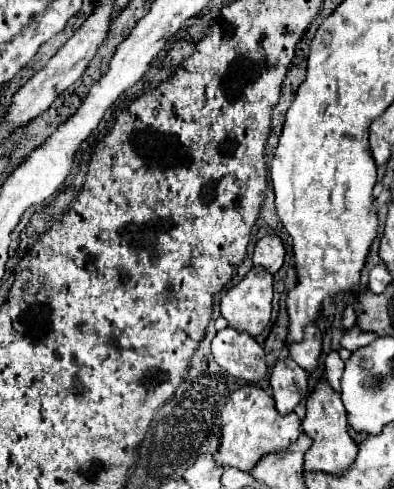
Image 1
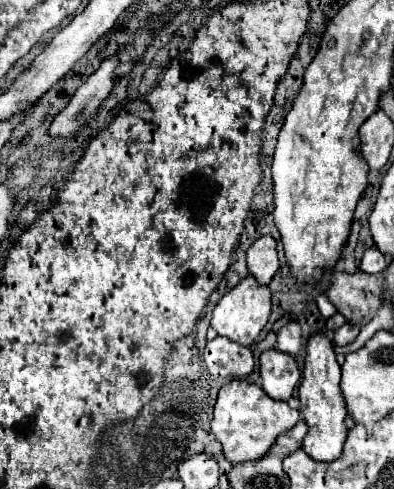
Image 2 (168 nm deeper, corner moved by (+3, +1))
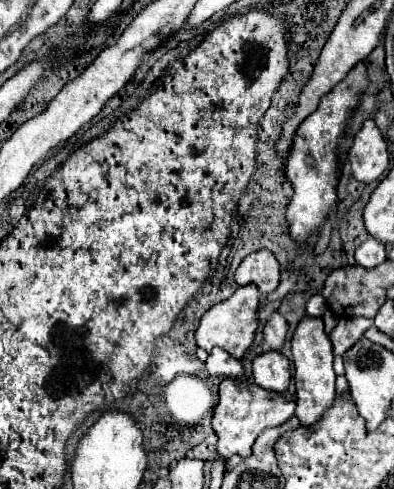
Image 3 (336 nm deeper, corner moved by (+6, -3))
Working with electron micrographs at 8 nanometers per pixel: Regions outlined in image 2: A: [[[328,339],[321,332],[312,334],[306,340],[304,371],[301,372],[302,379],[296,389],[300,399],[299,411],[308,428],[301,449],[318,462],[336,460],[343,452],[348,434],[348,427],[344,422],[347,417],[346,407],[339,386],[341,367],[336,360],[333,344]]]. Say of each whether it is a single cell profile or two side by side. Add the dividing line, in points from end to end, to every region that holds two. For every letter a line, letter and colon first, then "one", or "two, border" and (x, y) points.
A: one

